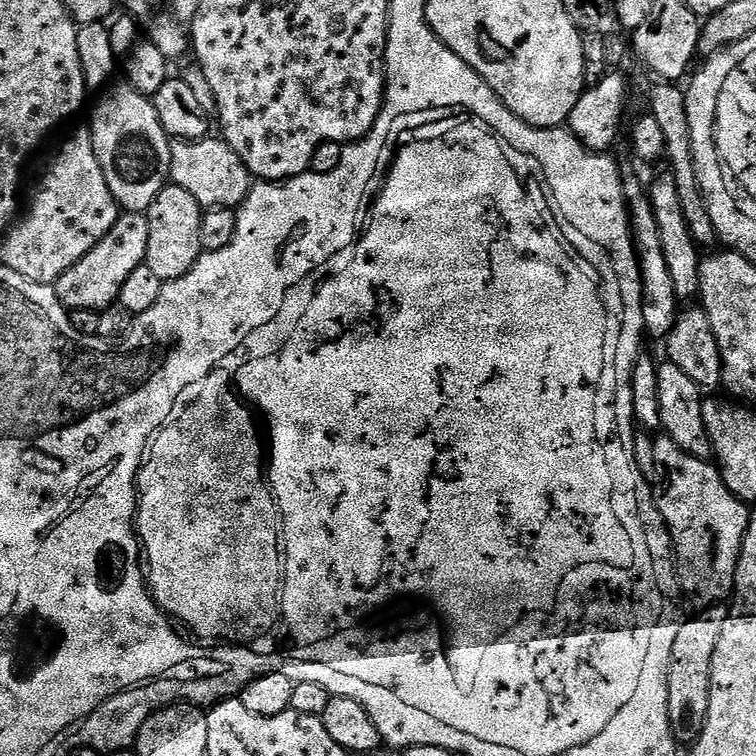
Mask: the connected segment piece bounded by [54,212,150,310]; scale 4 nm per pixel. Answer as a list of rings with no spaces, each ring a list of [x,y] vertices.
[[[124,212],[116,225],[66,274],[62,274],[56,279],[54,285],[56,296],[64,303],[65,308],[94,308],[103,310],[111,308],[120,299],[122,282],[138,270],[138,266],[144,263],[146,258],[146,242],[150,242],[150,226],[148,218],[142,212]]]

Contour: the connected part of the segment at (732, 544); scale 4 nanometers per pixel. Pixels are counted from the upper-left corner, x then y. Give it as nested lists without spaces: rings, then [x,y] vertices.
[[[663,434],[653,439],[653,448],[655,475],[650,482],[650,489],[658,512],[662,514],[669,528],[679,587],[685,593],[688,591],[700,606],[727,601],[731,597],[732,589],[736,587],[736,567],[748,529],[749,505],[729,490],[715,463],[694,458],[694,454],[686,454],[682,446],[678,446],[669,436]]]

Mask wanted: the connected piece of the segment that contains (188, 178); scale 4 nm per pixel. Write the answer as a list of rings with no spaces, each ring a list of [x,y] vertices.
[[[222,138],[202,140],[176,140],[170,147],[170,162],[167,175],[171,183],[177,184],[186,194],[191,194],[204,210],[217,208],[239,209],[240,203],[248,196],[248,189],[254,183],[254,177],[248,167],[230,150]]]

